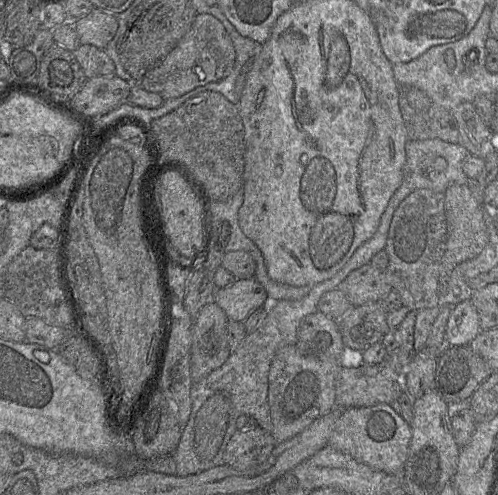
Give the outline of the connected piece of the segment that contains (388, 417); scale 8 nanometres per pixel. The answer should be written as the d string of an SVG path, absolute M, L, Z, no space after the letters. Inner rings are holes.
M389 404L343 409L328 445L387 474L400 474L408 456L411 429Z

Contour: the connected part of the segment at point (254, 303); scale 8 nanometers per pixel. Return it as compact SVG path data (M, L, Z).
M251 277L236 279L232 284L216 289L213 301L225 312L228 320L242 322L251 310L270 300L263 286Z

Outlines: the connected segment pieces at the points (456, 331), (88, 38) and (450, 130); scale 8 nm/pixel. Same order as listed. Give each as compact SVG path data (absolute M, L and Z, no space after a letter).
M471 300L453 306L446 326L446 346L469 345L479 333L479 315Z
M93 9L86 16L75 21L75 28L80 44L89 44L104 49L114 38L118 21L117 14L101 9Z
M399 86L399 109L407 140L439 139L460 143L460 132L453 112L433 102L422 90Z

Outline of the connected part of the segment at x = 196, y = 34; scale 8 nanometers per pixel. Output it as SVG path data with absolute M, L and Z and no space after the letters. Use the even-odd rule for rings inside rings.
M197 14L190 29L175 48L151 67L138 83L164 100L178 98L191 90L226 78L235 64L235 49L223 24L209 14Z

